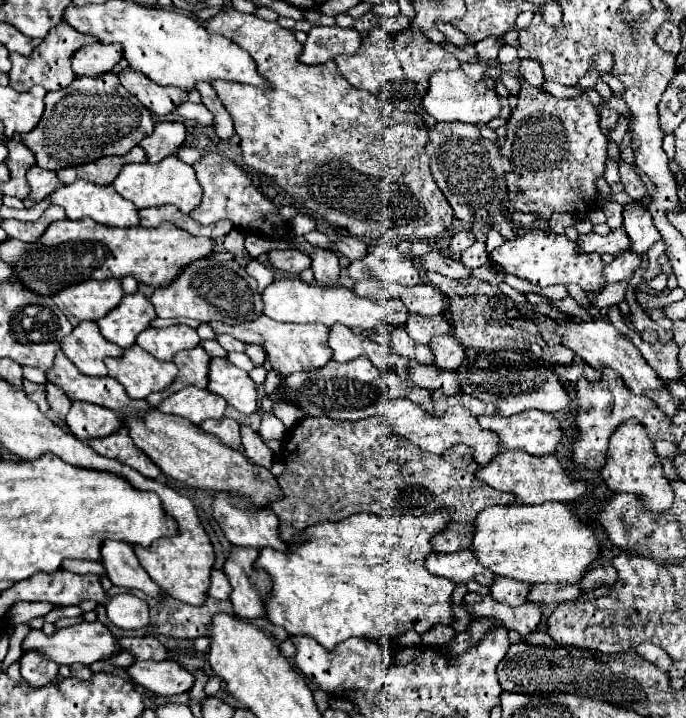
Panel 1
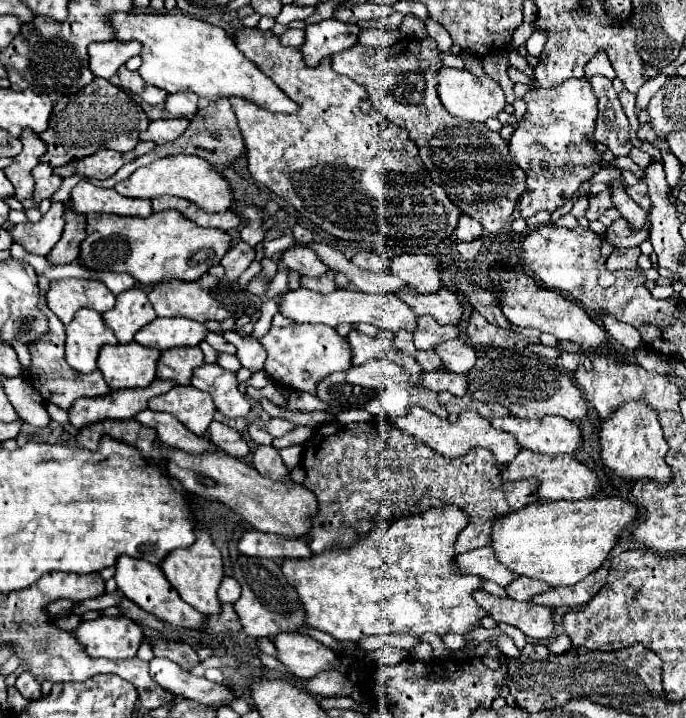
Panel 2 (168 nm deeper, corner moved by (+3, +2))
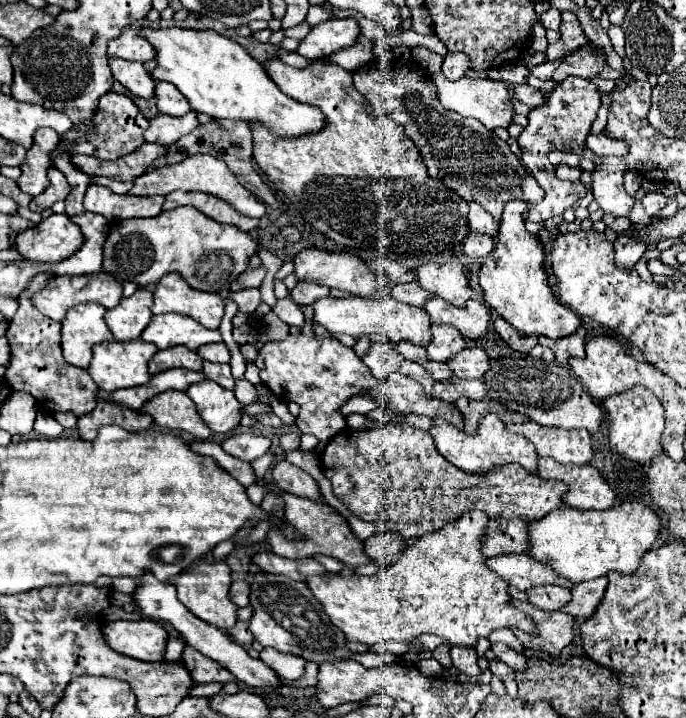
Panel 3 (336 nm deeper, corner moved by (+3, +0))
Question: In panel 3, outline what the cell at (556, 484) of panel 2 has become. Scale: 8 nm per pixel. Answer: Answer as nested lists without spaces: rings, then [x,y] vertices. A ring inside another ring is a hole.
[[[540,458],[536,474],[546,480],[562,480],[568,486],[568,492],[564,494],[562,502],[570,508],[606,510],[614,504],[614,492],[604,482],[600,472],[588,464],[560,466],[552,458]]]

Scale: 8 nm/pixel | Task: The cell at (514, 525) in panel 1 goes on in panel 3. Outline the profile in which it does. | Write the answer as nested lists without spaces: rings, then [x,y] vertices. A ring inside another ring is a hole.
[[[622,502],[608,510],[576,510],[556,508],[544,518],[528,524],[528,556],[544,566],[550,566],[560,578],[572,584],[586,582],[618,570],[630,574],[640,564],[642,554],[656,540],[662,528],[656,512],[644,504]]]

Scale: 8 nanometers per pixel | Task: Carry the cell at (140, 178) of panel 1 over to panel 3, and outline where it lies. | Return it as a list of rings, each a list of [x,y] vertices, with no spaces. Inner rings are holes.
[[[196,154],[190,158],[184,158],[178,164],[172,166],[164,166],[164,168],[156,168],[152,172],[142,174],[140,178],[136,178],[134,188],[128,192],[132,196],[156,196],[156,194],[170,194],[174,190],[188,190],[188,192],[206,192],[210,196],[216,196],[224,202],[228,202],[234,210],[238,210],[244,216],[250,218],[262,218],[266,214],[266,206],[262,200],[258,200],[254,194],[250,194],[238,180],[236,176],[232,176],[232,172],[228,170],[228,166],[224,162],[220,162],[214,156],[208,154]]]

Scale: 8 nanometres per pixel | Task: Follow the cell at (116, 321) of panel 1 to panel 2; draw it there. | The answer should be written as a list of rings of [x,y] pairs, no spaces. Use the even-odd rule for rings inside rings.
[[[130,288],[116,296],[116,306],[102,314],[120,344],[132,342],[134,334],[156,318],[156,312],[142,288]]]

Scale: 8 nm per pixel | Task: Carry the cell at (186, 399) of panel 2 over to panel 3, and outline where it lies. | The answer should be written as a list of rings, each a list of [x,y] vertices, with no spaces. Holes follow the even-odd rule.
[[[186,392],[158,394],[142,406],[142,412],[150,414],[158,426],[186,430],[198,440],[206,440],[212,434]]]

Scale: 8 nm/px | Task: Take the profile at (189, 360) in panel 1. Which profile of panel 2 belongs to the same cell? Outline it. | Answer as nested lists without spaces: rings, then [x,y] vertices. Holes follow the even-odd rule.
[[[198,346],[194,348],[172,348],[164,350],[160,364],[156,366],[156,376],[162,380],[176,380],[178,384],[190,384],[194,368],[204,364],[204,354]]]

